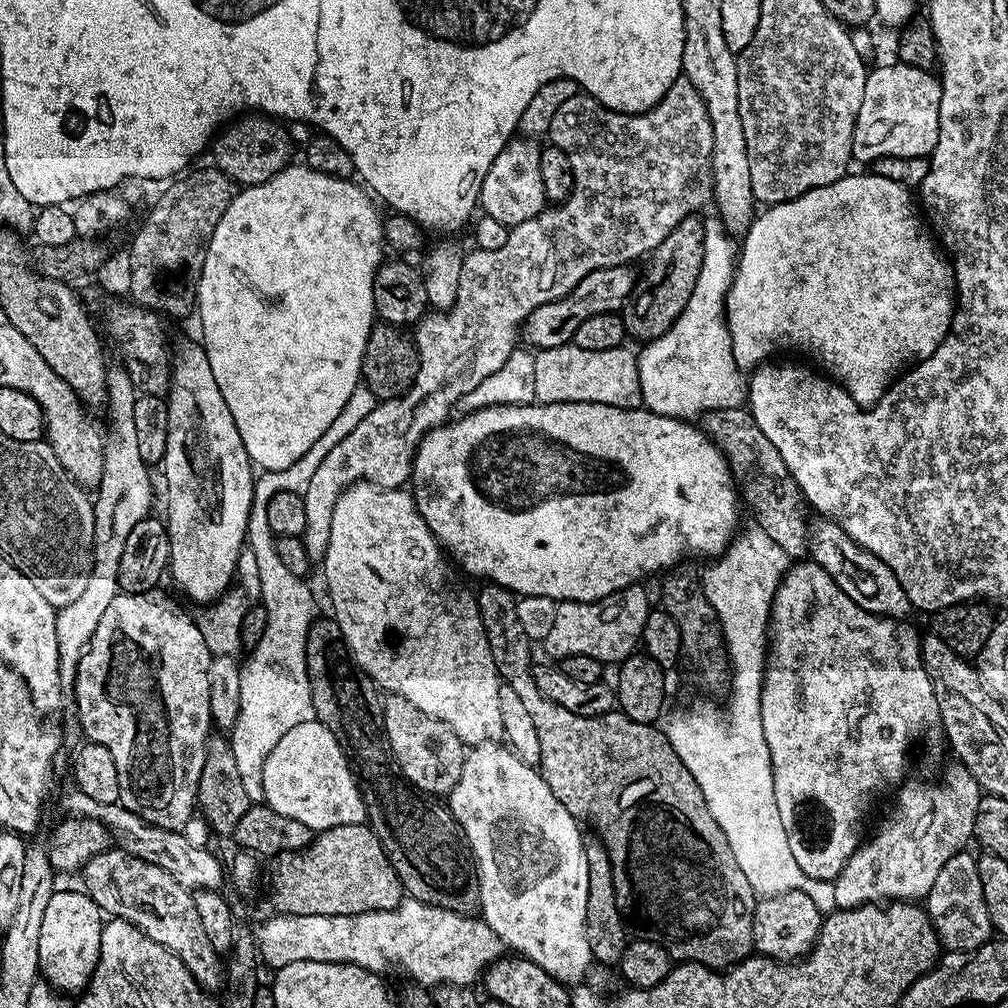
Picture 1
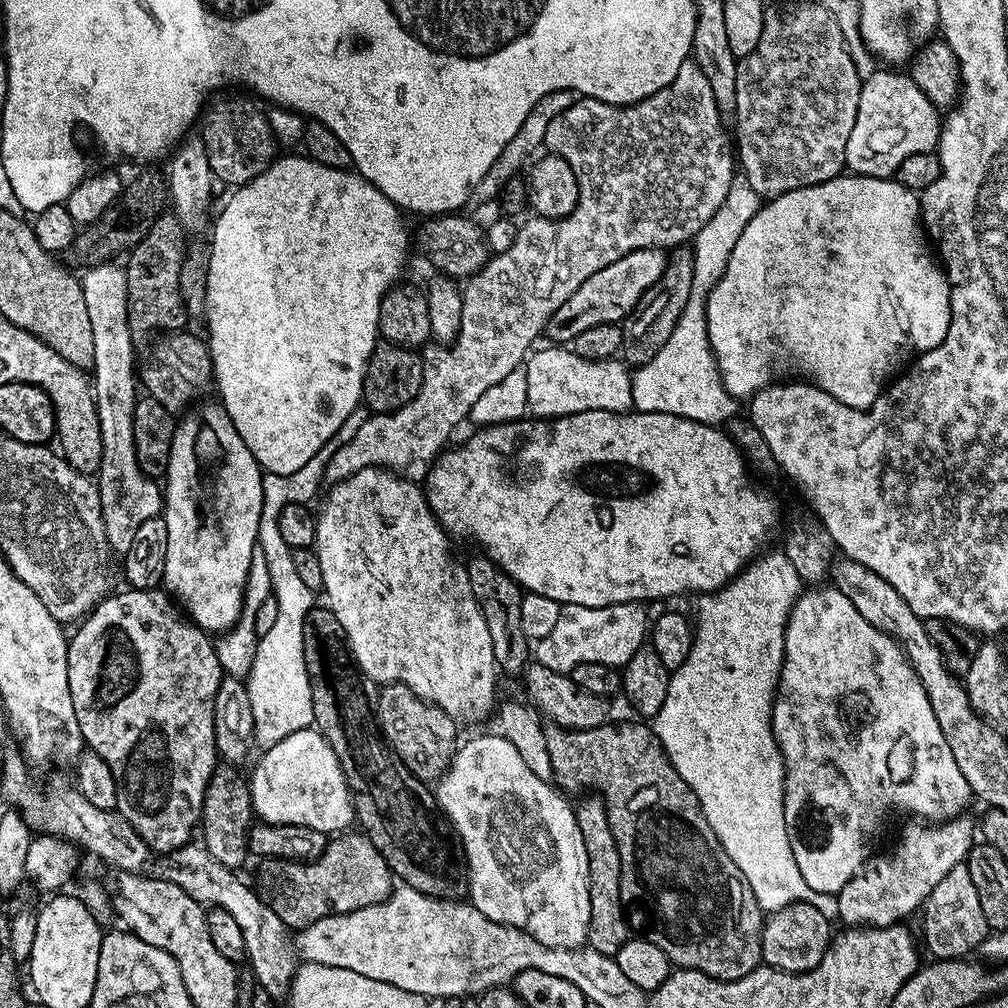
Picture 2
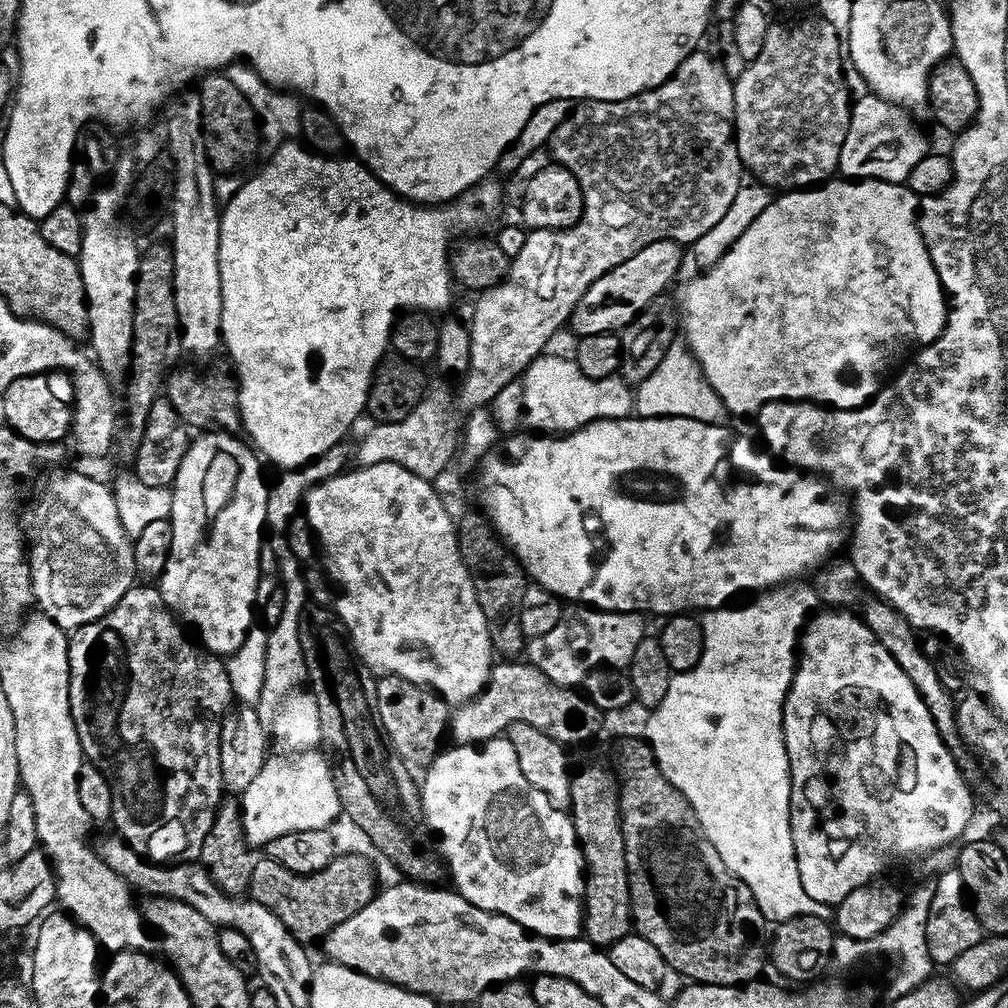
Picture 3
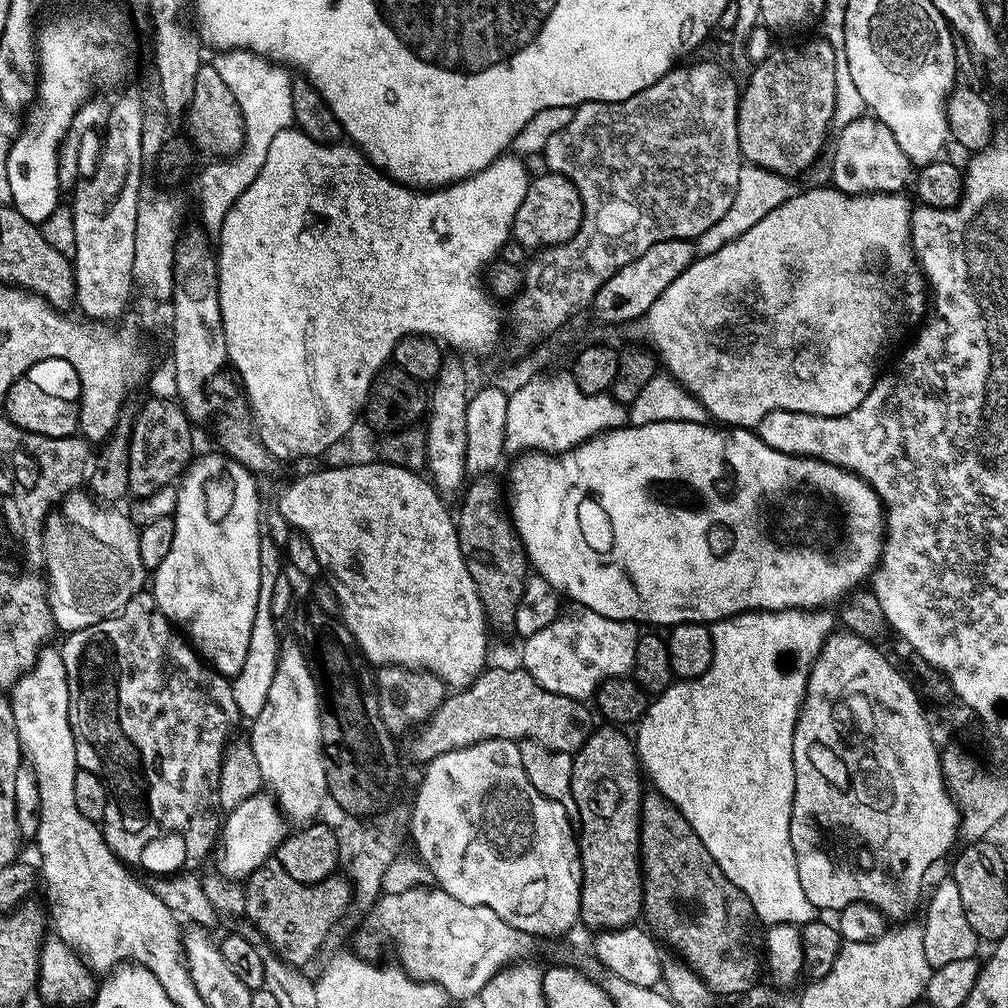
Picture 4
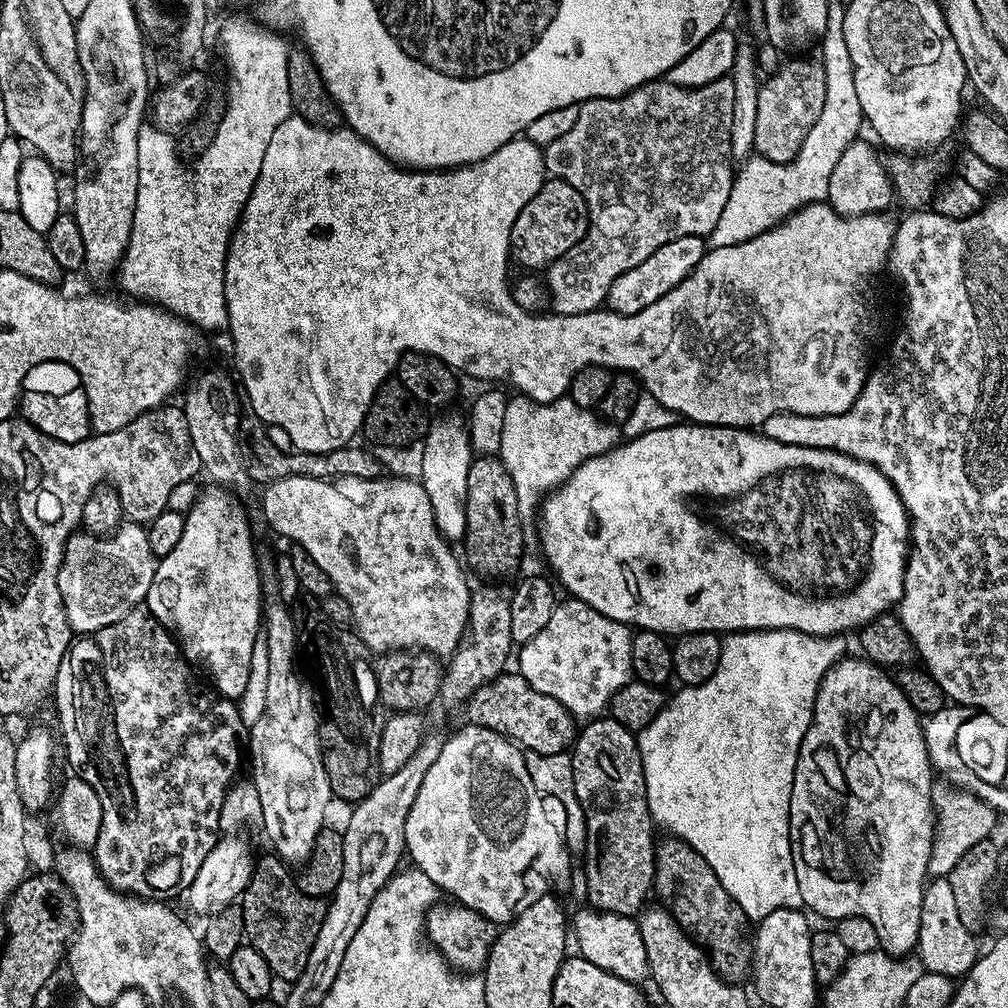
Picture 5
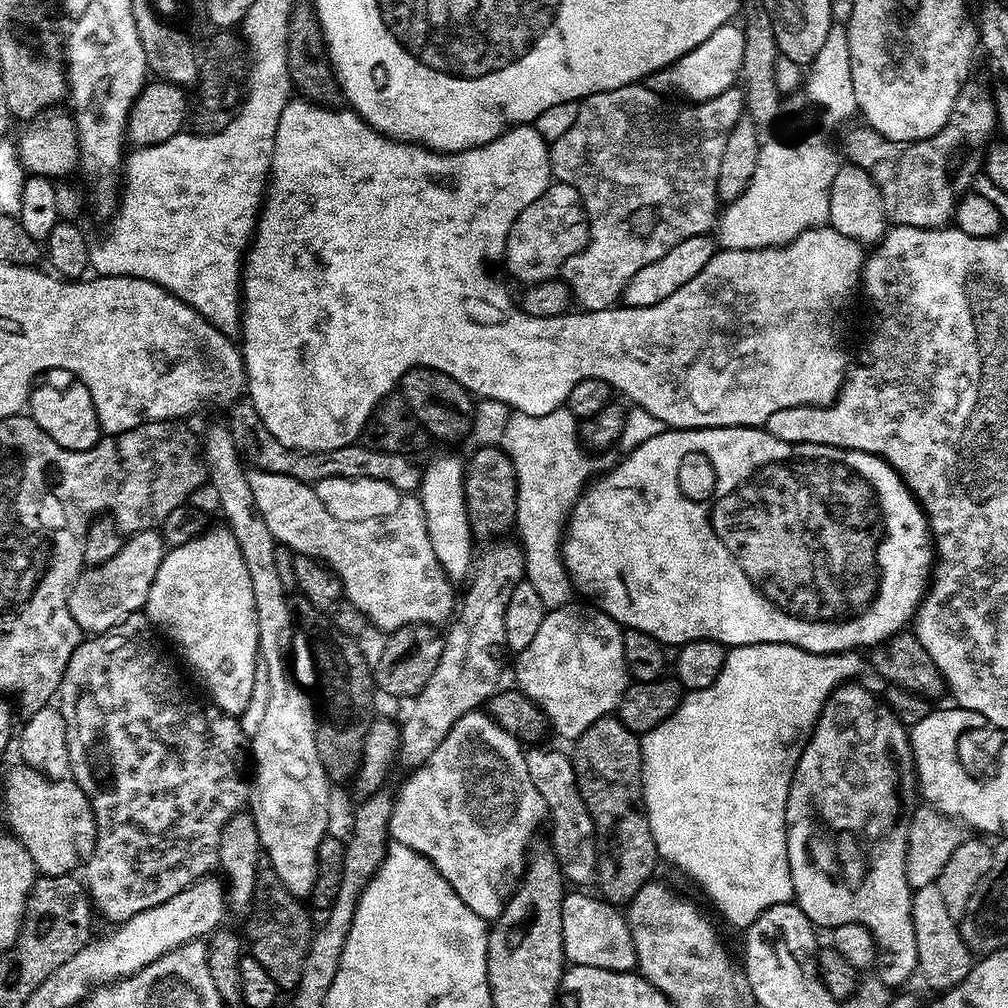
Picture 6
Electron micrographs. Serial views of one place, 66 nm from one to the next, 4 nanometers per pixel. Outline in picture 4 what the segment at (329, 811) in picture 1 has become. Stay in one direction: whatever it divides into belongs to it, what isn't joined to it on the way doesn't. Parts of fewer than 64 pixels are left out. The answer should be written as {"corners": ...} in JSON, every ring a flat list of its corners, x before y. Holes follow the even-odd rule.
{"corners":[[268,794,250,797,229,811,218,836,218,848,221,848,219,875,237,882,247,881,250,873,261,868,284,841,284,824,286,825,285,817,275,799]]}

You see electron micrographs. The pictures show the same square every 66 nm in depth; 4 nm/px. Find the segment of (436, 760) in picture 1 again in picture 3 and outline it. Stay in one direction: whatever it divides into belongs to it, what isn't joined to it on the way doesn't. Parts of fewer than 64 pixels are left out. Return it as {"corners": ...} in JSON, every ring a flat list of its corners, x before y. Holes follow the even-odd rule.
{"corners":[[384,674,376,681,376,716,380,719,380,727,387,743,405,762,412,766,427,766,441,751,440,739,446,736,446,729,450,724,450,706,439,694,422,684,415,684,401,676]]}

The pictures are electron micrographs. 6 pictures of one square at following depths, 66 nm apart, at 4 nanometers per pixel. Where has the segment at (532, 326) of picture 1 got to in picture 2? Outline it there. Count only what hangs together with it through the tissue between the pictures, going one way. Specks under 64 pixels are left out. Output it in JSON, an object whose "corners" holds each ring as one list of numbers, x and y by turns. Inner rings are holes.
{"corners":[[643,248,626,254,626,258,618,258,618,262,610,262,610,266,602,266,598,274,590,274,558,310,548,320,546,336,557,345,567,345,582,330,590,330,590,326,603,324,620,324,638,306,638,302,662,278,662,270,668,264,668,258,663,248]]}

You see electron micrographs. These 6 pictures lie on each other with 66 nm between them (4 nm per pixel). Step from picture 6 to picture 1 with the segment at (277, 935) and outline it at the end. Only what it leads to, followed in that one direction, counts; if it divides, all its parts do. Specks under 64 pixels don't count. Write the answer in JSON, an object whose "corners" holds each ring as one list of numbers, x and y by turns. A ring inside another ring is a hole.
{"corners":[[367,823,358,825,334,826,333,829,315,833,311,844,308,844,302,850,297,852,283,852,278,854,272,861,272,869,268,872,268,888,272,891,272,904,277,913,285,916,305,916,306,914,322,914,323,916,357,916,363,912,377,912,378,910,390,910,398,906,401,900,405,899,406,893,394,866,390,866,390,858,386,858,386,850,382,848,382,842,374,834,374,830]]}

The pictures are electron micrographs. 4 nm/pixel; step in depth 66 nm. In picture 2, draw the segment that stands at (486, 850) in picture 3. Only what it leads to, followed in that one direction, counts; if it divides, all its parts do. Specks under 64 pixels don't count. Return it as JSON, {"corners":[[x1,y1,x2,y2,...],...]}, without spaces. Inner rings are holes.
{"corners":[[499,734,492,736,476,736,473,740,468,740,459,745,455,757,448,766,448,771,440,777,434,788,434,795,439,811,450,821,451,827,460,835,458,839,459,847,462,849,463,859,466,861,466,871,468,873,468,896,470,903,482,910,486,918,490,918,499,924,505,924,511,928,522,930,530,934,538,942,542,942,548,948,578,948,587,941,588,923,590,922,590,890,588,889,588,859,586,858,586,846,582,843,582,830,578,830,578,822,573,805,567,804,563,800,565,797,549,781,538,778,538,774,533,774,522,762,518,750,506,742]]}

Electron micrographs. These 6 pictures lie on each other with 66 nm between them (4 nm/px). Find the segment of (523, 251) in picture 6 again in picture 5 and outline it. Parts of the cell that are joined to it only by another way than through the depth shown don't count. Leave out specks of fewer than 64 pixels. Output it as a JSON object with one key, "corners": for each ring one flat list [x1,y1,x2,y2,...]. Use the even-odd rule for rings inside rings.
{"corners":[[555,178,545,179,543,186,522,206,522,214,512,227,510,234,510,256,524,270,544,270,562,258,588,232,588,207,582,194,570,182]]}

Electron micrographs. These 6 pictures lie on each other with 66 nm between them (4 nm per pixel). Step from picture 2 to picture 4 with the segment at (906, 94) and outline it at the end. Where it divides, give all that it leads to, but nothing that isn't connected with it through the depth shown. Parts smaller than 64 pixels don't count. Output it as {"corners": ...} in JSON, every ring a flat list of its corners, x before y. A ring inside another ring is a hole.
{"corners":[[865,114,860,119,843,125,839,131,840,137,832,148,831,187,837,188,839,192,847,192,850,196,869,192,905,191,904,183,907,180,909,183,914,165,902,152,902,146,894,142,894,134,890,134,881,120]]}

